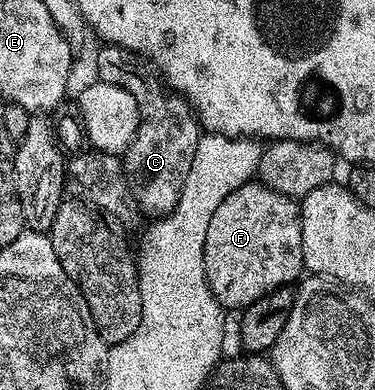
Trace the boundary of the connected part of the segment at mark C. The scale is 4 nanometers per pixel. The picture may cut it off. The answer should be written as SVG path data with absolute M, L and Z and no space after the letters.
M104 44L103 49L95 53L95 74L94 76L105 83L119 85L133 99L137 99L139 108L139 126L135 132L135 138L126 153L122 154L121 160L123 170L130 184L130 196L134 204L139 204L147 213L151 215L166 215L174 211L177 203L181 199L181 187L185 187L185 175L189 175L189 167L193 163L193 155L197 151L197 143L201 136L201 126L195 112L191 110L191 104L172 91L158 76L146 73L137 60L136 54L129 52L121 45Z

